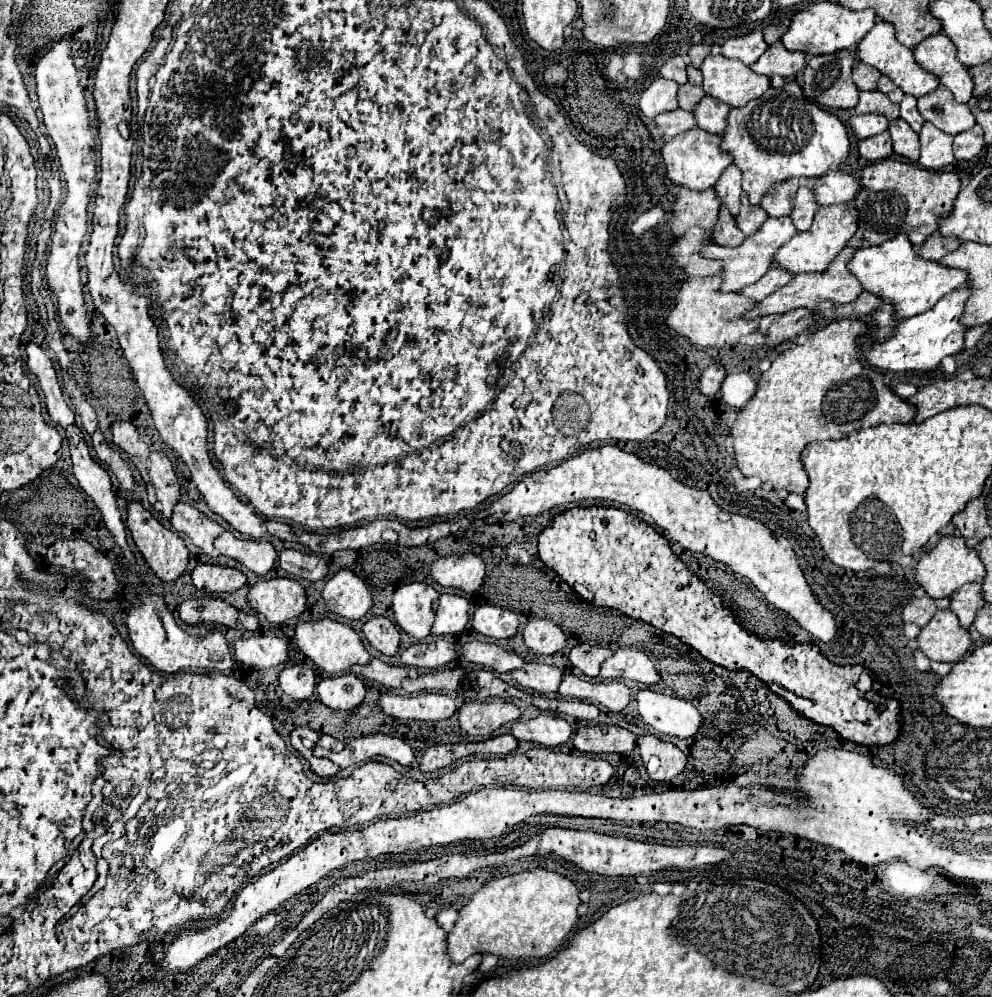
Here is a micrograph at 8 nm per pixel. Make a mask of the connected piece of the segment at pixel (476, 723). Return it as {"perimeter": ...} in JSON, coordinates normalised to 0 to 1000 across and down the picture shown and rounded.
{"perimeter":[[[506,701],[468,703],[462,711],[462,723],[466,733],[482,741],[492,741],[508,725],[516,725],[524,719],[522,707]]]}

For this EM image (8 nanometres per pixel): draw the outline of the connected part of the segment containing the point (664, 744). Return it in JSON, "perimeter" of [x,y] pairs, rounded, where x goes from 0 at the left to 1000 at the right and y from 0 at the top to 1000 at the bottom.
{"perimeter":[[[643,737],[641,745],[653,777],[659,783],[677,783],[692,769],[692,757],[675,743],[667,743],[661,737]]]}

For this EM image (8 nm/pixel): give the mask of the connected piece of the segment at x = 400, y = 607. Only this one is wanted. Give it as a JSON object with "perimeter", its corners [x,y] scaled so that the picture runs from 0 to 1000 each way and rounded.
{"perimeter":[[[429,585],[403,587],[395,601],[395,613],[401,627],[415,641],[429,641],[438,625],[438,613],[442,605],[442,593]]]}

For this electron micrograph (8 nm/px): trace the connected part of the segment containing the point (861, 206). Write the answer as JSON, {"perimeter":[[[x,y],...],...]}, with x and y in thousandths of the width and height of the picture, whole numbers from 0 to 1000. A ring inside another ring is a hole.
{"perimeter":[[[907,159],[883,161],[867,172],[869,192],[865,194],[865,226],[869,238],[883,246],[883,234],[911,234],[927,246],[935,236],[946,232],[952,216],[958,216],[968,192],[968,178],[960,172],[938,172]]]}

